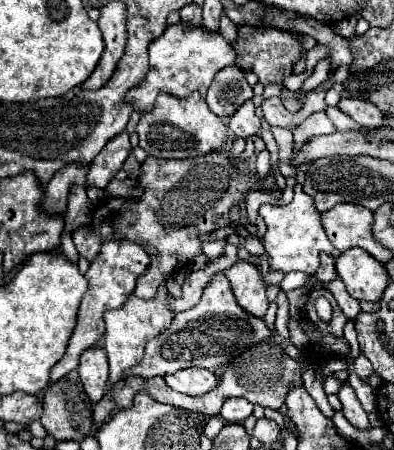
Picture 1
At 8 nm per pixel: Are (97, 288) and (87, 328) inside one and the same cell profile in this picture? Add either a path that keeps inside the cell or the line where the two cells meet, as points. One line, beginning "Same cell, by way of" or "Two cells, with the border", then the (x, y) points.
Same cell, by way of (96, 308)

